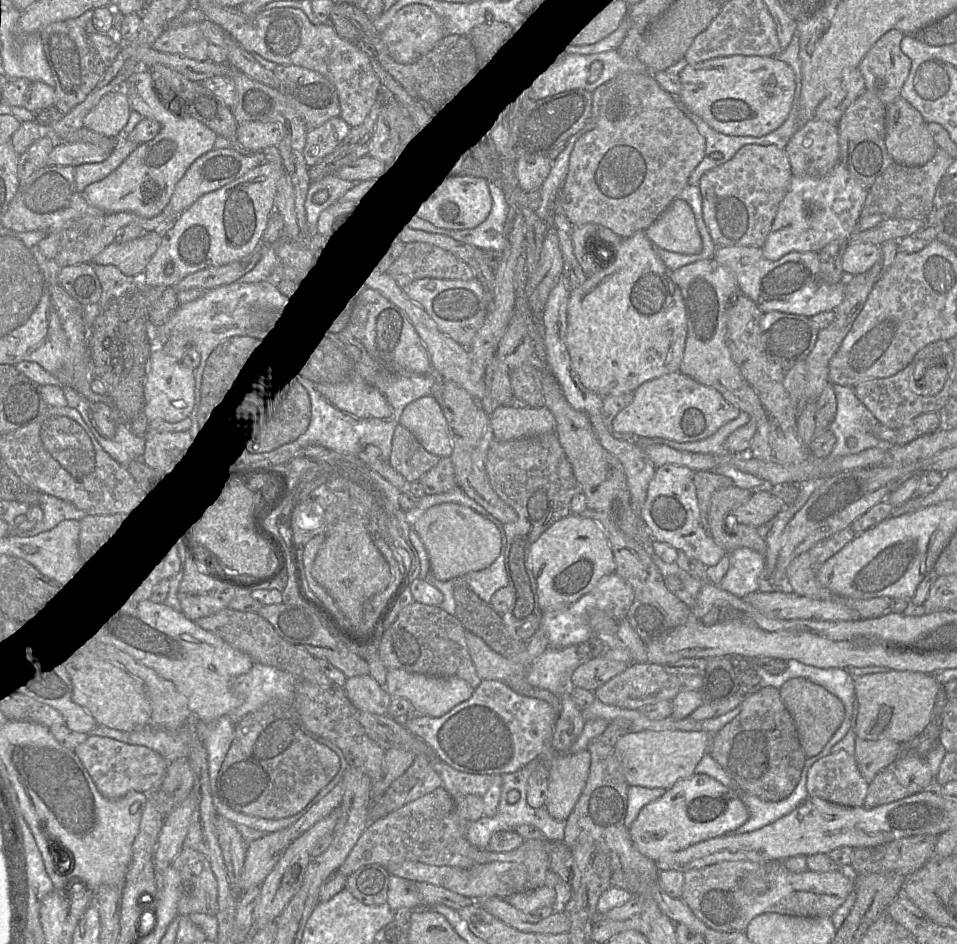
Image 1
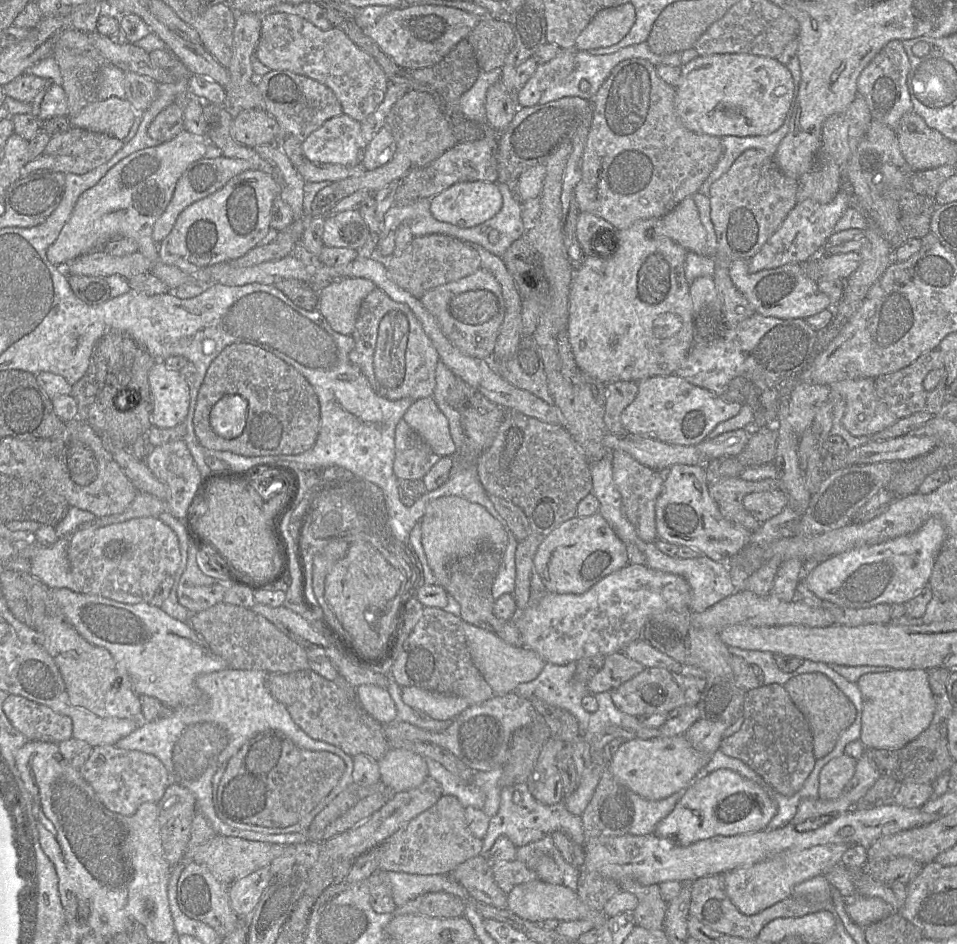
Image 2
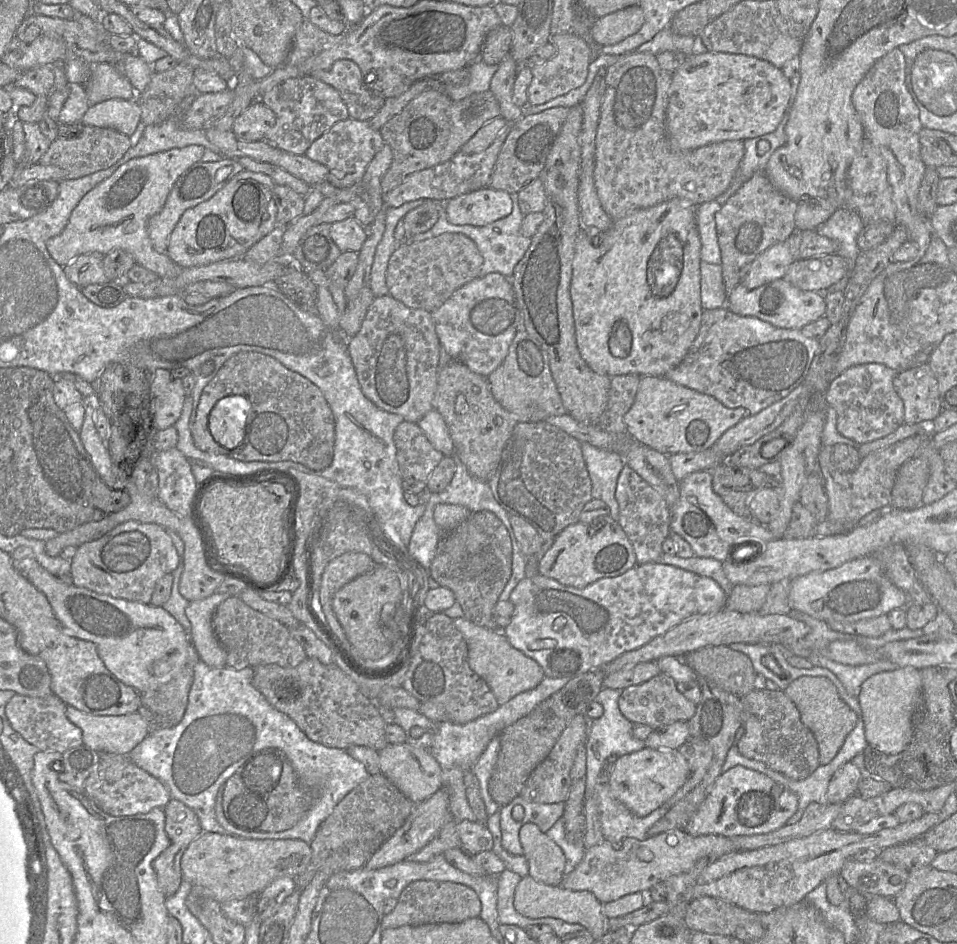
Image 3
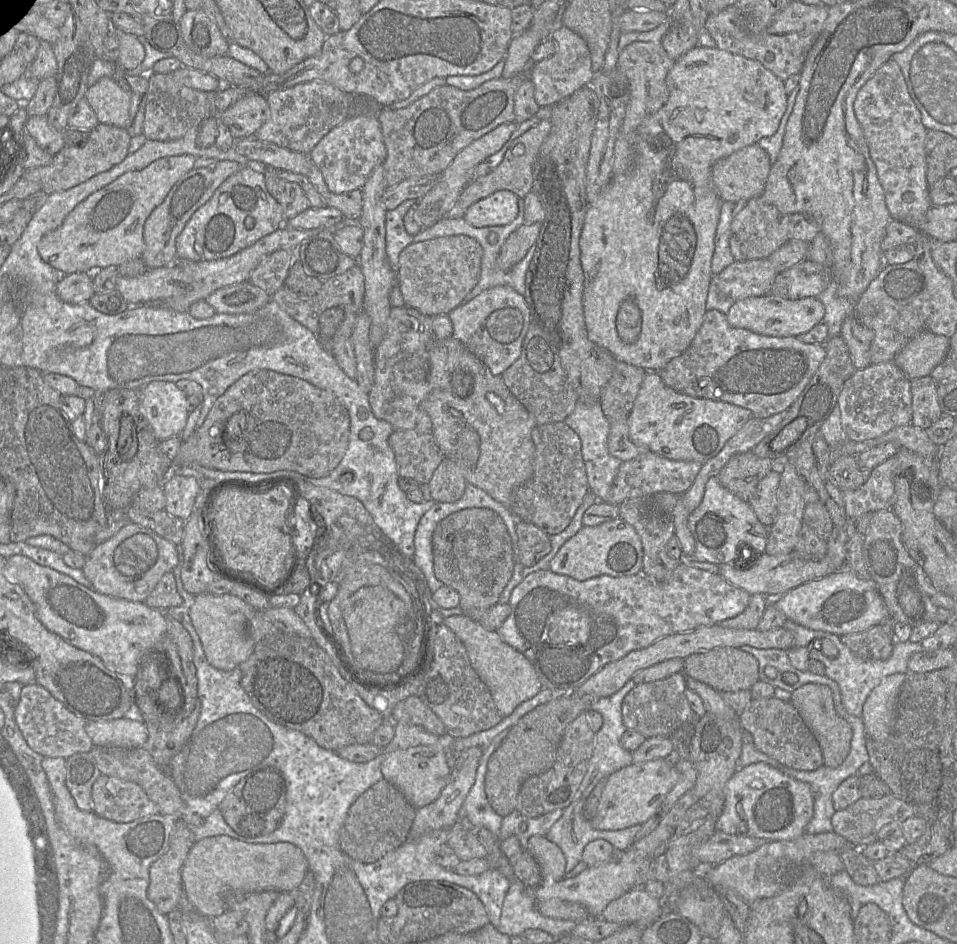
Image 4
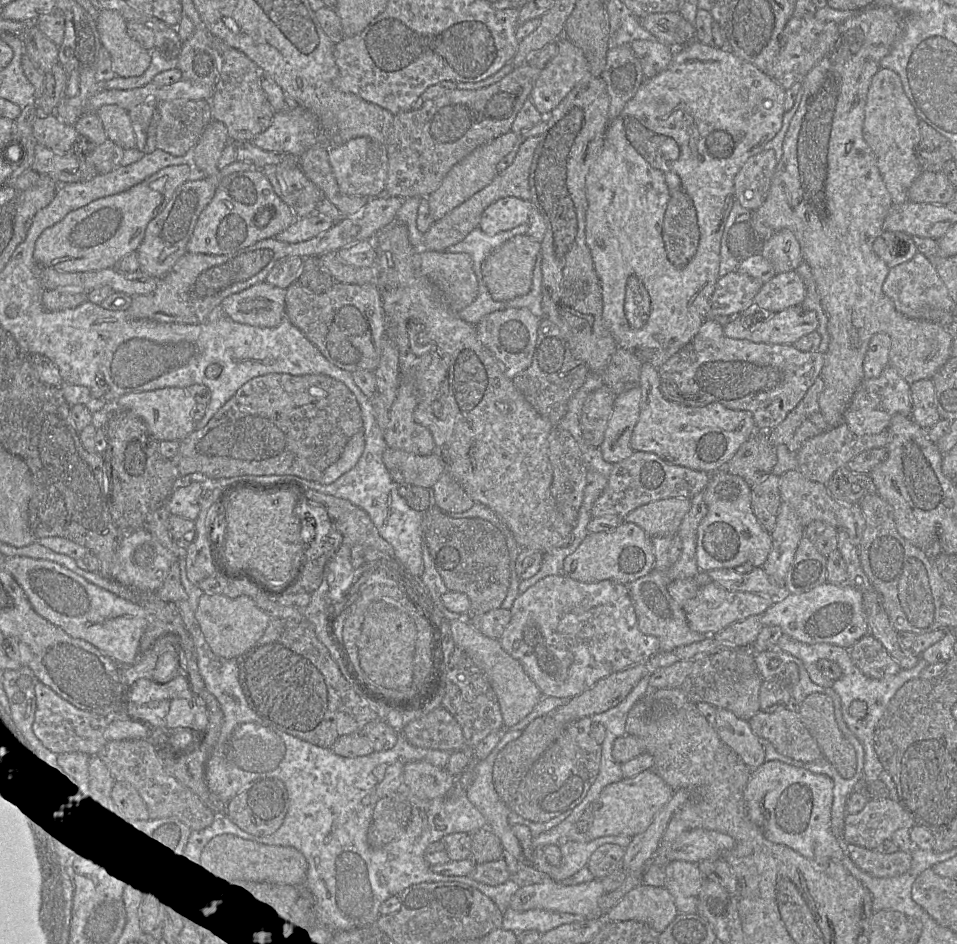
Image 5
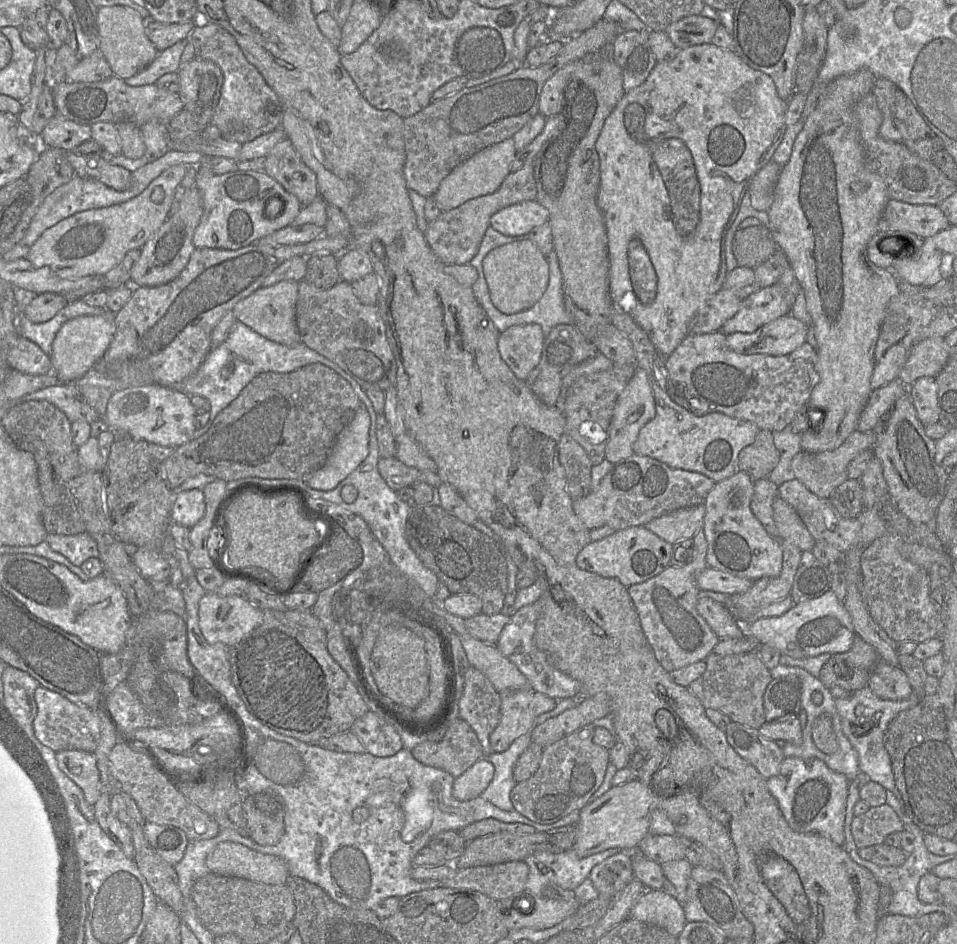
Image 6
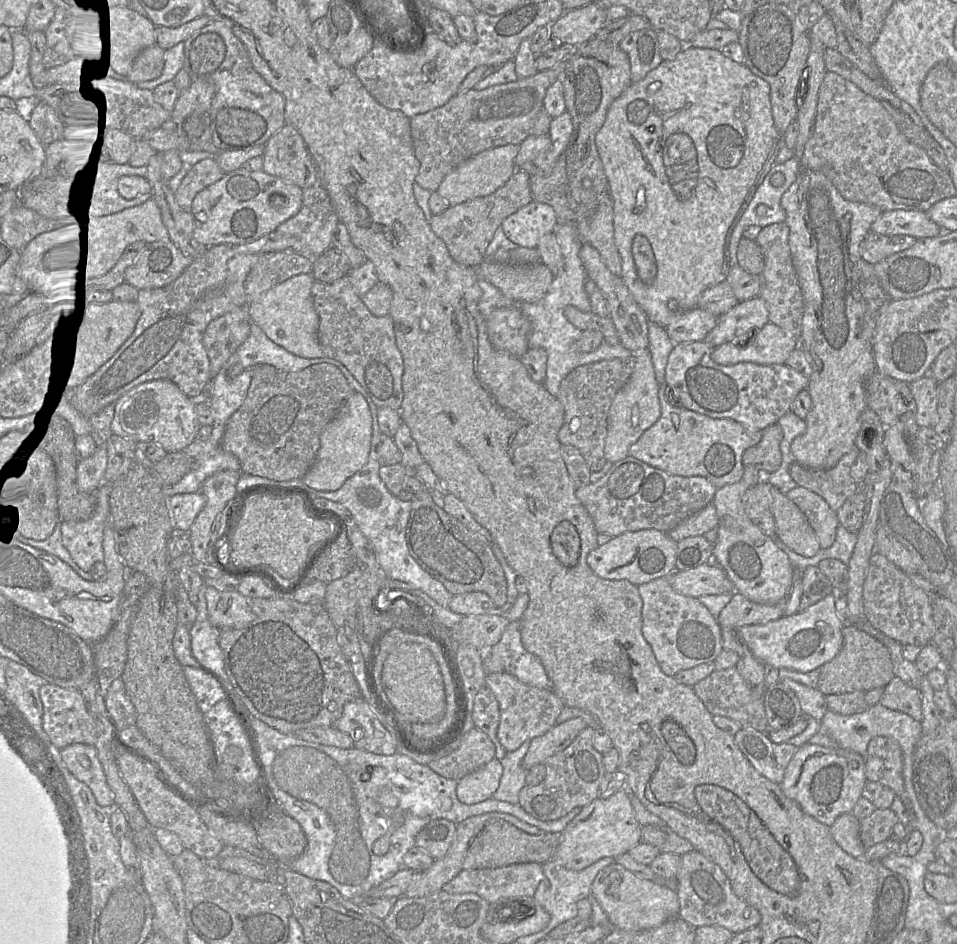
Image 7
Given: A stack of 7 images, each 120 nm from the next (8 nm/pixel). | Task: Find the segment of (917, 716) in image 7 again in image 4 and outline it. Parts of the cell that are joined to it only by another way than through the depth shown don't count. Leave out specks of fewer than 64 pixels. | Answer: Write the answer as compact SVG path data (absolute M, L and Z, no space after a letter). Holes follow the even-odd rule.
M881 624L865 631L841 636L842 642L864 660L886 660L892 652L896 639Z

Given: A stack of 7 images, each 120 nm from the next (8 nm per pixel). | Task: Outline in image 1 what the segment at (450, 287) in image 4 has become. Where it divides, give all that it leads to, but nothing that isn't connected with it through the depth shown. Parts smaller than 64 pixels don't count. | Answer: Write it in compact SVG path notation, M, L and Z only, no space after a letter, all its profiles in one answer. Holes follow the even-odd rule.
M424 241L404 242L387 273L403 288L415 280L436 278L470 280L473 269L447 250Z

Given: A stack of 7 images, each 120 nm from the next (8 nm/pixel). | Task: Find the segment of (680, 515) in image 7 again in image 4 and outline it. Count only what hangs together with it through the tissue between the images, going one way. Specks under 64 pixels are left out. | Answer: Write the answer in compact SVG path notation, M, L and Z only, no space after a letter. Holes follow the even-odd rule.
M644 452L639 457L622 462L611 491L605 501L619 506L634 498L652 498L658 493L672 493L682 496L693 485L702 463L697 461L671 460L652 452Z

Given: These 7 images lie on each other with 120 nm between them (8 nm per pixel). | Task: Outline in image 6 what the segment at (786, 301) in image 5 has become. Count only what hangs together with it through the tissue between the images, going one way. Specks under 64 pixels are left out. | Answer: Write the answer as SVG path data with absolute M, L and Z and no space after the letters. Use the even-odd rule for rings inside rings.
M779 285L760 288L742 300L738 312L727 320L721 328L725 334L736 332L752 333L771 321L790 314Z

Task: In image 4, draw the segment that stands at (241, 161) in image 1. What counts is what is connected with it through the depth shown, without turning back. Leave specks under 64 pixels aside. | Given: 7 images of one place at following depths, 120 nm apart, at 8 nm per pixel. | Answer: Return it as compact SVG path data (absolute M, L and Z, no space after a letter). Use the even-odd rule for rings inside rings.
M219 160L211 167L191 169L173 185L164 201L151 212L144 223L145 250L141 259L148 269L167 266L175 262L177 259L176 239L192 215L210 200L216 189L228 177L243 167L246 167L246 164L243 166L236 161Z

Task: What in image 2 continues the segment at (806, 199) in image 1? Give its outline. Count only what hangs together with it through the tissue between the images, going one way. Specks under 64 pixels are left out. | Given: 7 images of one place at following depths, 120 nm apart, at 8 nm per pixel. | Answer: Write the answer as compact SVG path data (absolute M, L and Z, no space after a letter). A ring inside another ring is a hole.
M841 187L832 201L826 204L812 200L797 202L780 227L766 241L748 264L750 273L773 269L790 263L803 263L821 253L834 227L844 212L852 204L851 191Z

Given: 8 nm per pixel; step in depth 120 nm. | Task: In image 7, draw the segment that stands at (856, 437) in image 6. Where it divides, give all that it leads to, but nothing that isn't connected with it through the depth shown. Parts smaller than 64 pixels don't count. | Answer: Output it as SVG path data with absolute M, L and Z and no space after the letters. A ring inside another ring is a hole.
M854 446L833 468L825 470L809 469L793 461L789 467L790 475L798 486L815 492L837 512L860 488L850 476L850 468L859 452Z

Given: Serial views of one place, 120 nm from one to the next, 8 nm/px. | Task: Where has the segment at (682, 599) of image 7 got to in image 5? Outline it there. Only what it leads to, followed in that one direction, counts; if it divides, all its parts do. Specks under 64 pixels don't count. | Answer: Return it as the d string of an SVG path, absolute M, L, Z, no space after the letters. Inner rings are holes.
M704 490L695 495L690 502L690 509L683 518L677 532L683 542L680 559L665 570L652 570L646 576L627 584L629 595L635 608L639 630L644 634L657 637L660 641L660 651L663 652L698 642L708 636L690 629L682 606L671 597L668 590L669 584L673 581L692 578L699 572L703 572L697 564L696 545L697 528L707 514Z

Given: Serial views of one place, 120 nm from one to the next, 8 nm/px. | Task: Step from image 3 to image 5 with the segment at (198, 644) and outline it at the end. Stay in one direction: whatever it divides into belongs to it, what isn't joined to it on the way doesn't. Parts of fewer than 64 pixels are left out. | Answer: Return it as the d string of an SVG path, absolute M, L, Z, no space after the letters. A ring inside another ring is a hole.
M203 594L195 618L211 651L224 659L238 659L249 651L263 636L271 619L252 598L229 598L224 594Z

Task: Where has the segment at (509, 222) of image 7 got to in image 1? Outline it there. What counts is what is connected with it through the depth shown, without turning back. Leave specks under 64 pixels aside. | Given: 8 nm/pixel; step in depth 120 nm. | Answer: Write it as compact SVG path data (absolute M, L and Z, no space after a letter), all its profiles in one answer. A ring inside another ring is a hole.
M455 175L437 180L413 210L419 217L438 227L465 230L475 228L485 221L491 211L492 203L486 178L479 175Z

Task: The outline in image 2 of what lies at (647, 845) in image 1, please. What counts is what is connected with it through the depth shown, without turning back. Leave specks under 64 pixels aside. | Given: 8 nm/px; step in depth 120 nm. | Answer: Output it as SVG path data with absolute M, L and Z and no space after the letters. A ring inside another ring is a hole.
M717 769L701 774L682 792L675 808L657 824L654 834L689 846L716 835L732 836L763 830L775 813L775 802L758 784L730 769Z

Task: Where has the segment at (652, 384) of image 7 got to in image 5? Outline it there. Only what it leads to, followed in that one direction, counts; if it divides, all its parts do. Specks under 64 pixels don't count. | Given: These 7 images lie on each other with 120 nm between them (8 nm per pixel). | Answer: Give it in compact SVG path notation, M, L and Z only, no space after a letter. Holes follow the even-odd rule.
M635 386L617 395L600 446L604 460L611 464L629 458L633 453L630 439L640 415L641 388Z

